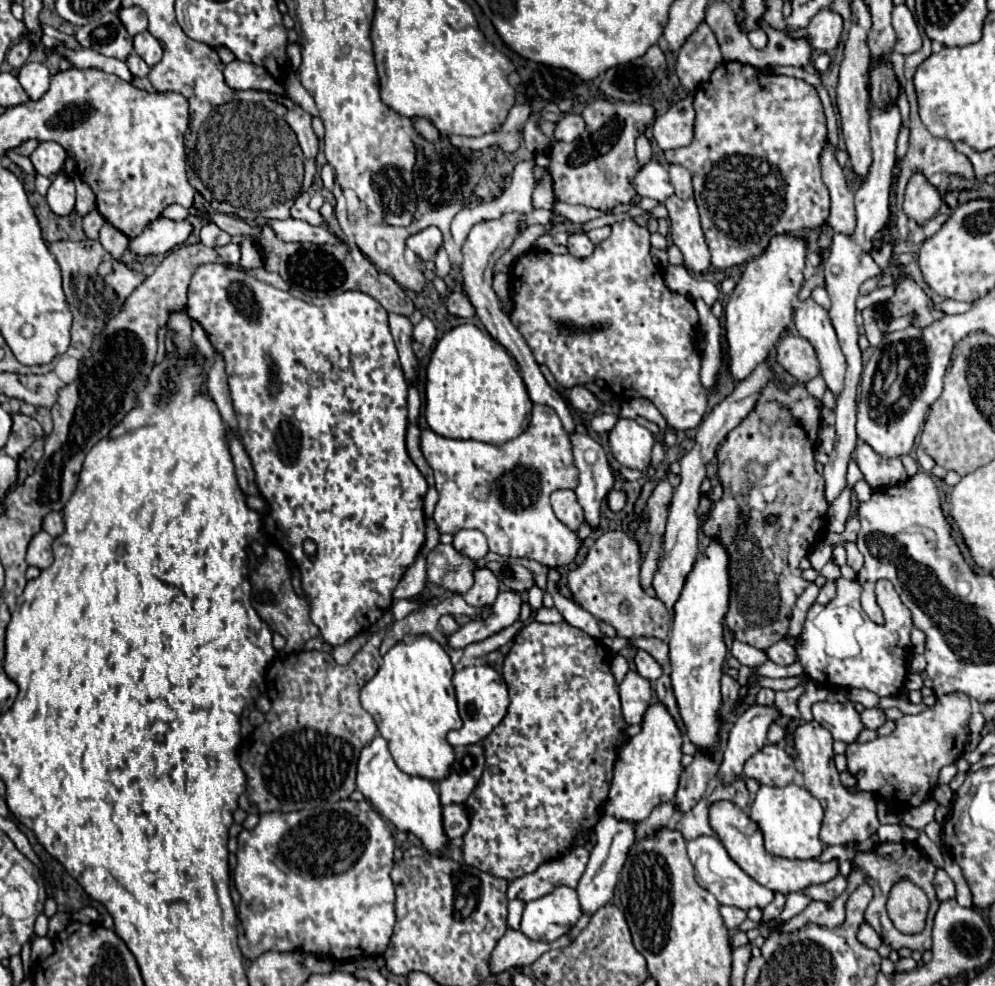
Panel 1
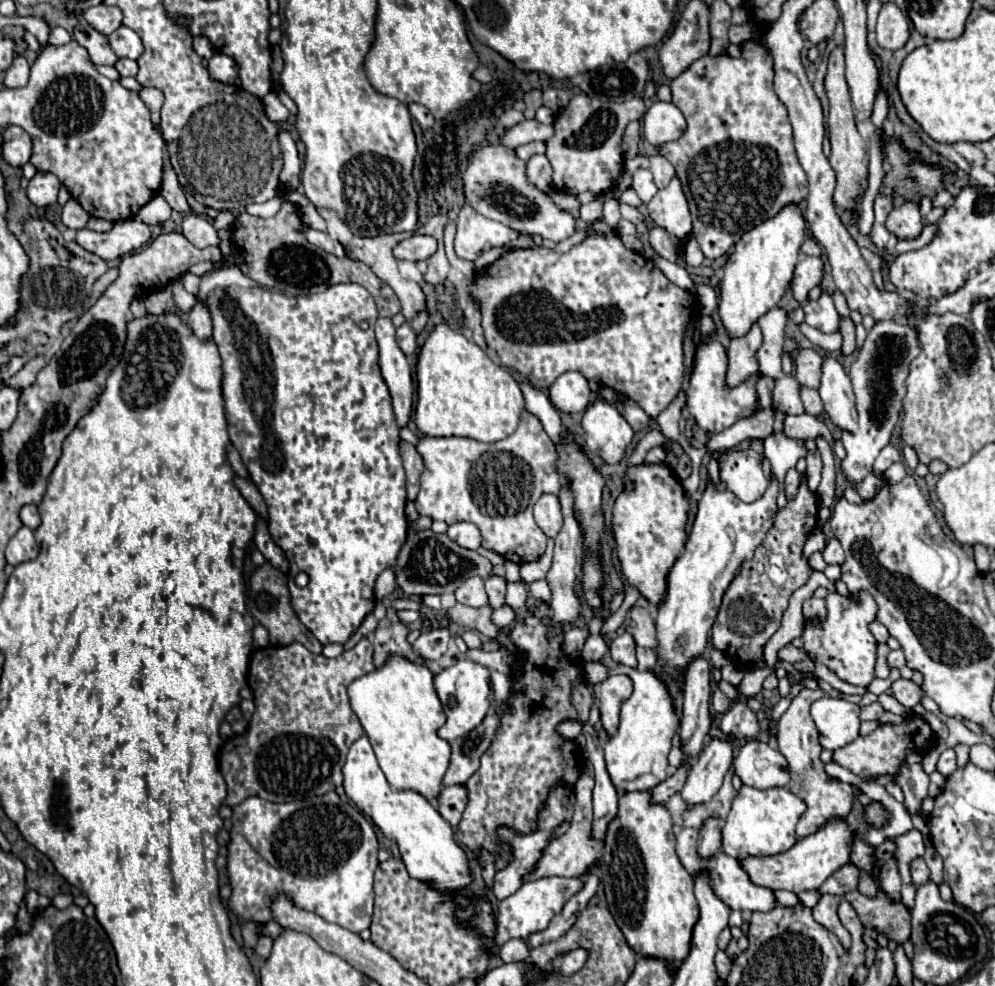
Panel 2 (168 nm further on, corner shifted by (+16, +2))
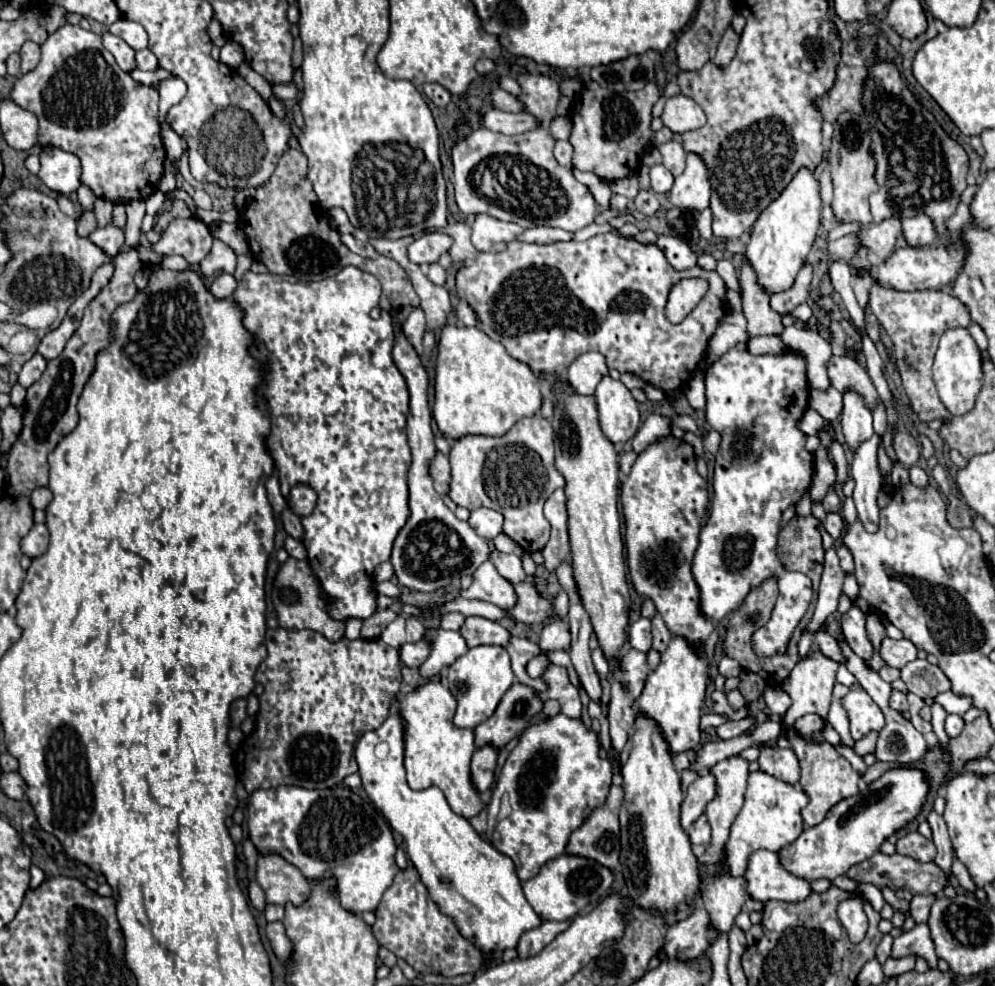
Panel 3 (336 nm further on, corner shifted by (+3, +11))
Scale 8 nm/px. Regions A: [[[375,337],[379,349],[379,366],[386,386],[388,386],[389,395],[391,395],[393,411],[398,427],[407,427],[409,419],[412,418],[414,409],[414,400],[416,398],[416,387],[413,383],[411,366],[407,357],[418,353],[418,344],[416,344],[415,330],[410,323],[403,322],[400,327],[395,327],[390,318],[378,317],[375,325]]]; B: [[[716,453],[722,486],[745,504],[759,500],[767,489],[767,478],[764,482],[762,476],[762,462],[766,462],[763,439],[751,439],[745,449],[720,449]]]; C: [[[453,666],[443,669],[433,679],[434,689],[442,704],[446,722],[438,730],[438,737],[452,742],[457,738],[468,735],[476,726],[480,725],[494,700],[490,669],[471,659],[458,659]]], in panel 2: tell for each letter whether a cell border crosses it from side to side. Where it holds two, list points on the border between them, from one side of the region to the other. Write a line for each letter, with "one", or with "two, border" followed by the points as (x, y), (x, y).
A: two, border (397, 327), (395, 329), (396, 343), (407, 356)
B: one
C: one

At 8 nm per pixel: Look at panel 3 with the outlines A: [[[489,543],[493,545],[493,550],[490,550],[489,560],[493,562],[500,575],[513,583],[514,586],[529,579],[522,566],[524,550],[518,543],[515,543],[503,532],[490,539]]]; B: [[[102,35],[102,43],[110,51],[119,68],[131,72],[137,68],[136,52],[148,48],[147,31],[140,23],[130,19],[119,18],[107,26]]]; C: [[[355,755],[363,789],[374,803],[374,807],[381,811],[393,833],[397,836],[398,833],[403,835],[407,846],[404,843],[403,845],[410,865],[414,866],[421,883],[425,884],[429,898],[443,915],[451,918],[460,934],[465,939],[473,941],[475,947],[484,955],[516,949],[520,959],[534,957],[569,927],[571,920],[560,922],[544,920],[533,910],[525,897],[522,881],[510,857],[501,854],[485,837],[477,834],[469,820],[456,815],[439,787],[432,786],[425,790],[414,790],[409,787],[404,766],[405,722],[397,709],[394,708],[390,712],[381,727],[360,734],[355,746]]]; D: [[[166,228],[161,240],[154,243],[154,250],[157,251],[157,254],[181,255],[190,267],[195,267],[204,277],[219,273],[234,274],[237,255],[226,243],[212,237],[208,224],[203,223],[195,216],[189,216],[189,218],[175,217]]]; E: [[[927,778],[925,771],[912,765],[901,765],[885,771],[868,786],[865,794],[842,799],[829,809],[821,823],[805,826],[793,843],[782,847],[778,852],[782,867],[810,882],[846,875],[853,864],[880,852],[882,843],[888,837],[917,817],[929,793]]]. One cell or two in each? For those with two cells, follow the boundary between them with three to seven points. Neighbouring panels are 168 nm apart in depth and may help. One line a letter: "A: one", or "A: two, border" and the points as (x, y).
A: two, border (493, 548), (497, 548), (502, 552), (512, 552), (521, 558)
B: two, border (107, 30), (122, 38), (136, 51)
C: two, border (544, 921), (538, 926), (527, 930), (517, 940), (516, 948)
D: two, border (214, 238), (210, 249), (196, 267)
E: one

